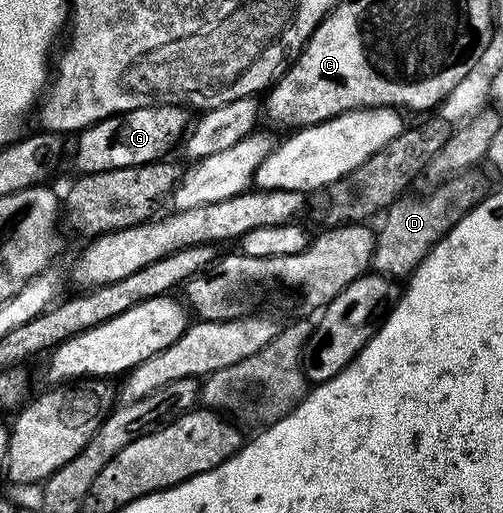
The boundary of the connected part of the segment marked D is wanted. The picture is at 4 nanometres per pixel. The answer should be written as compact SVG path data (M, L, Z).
M474 173L453 175L439 186L433 186L428 191L429 195L424 195L421 199L401 197L388 207L383 216L384 224L378 227L376 252L372 258L371 270L389 277L411 276L416 266L432 252L438 240L445 239L450 229L458 225L460 218L484 198L484 179L480 175L472 174Z

